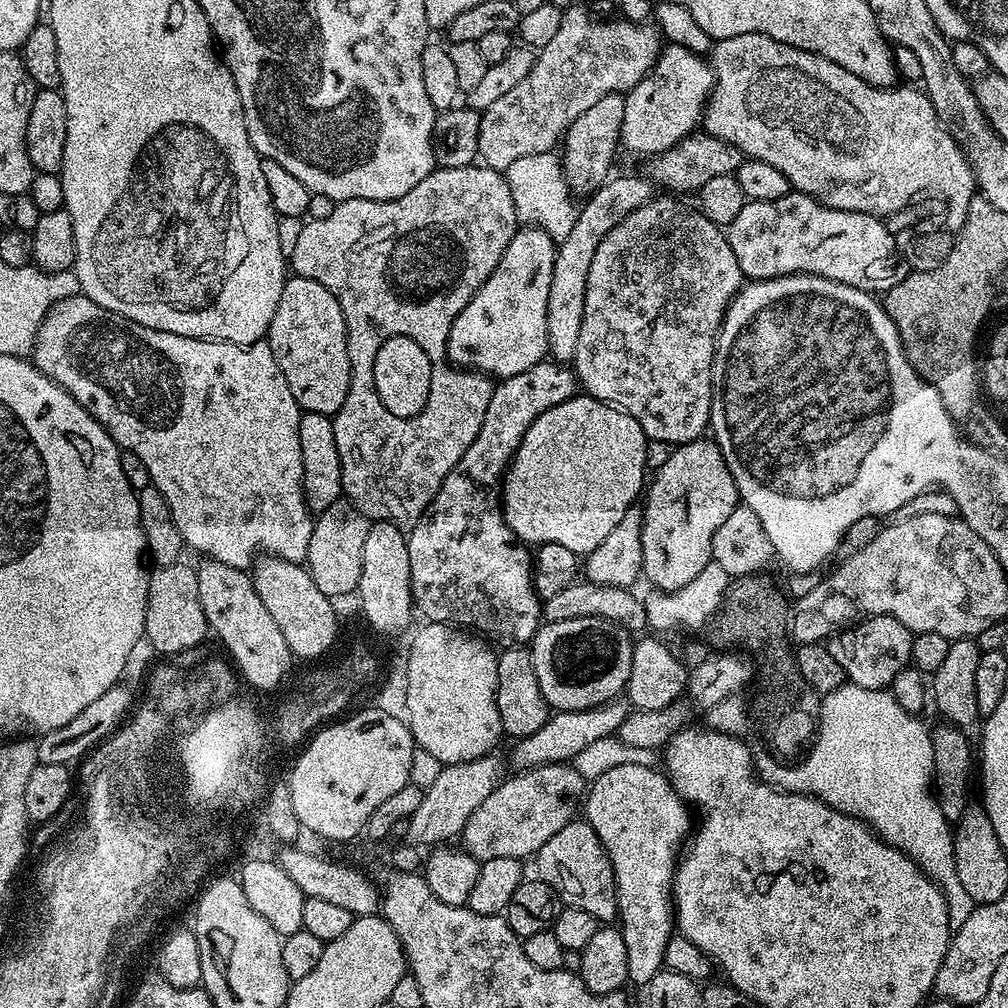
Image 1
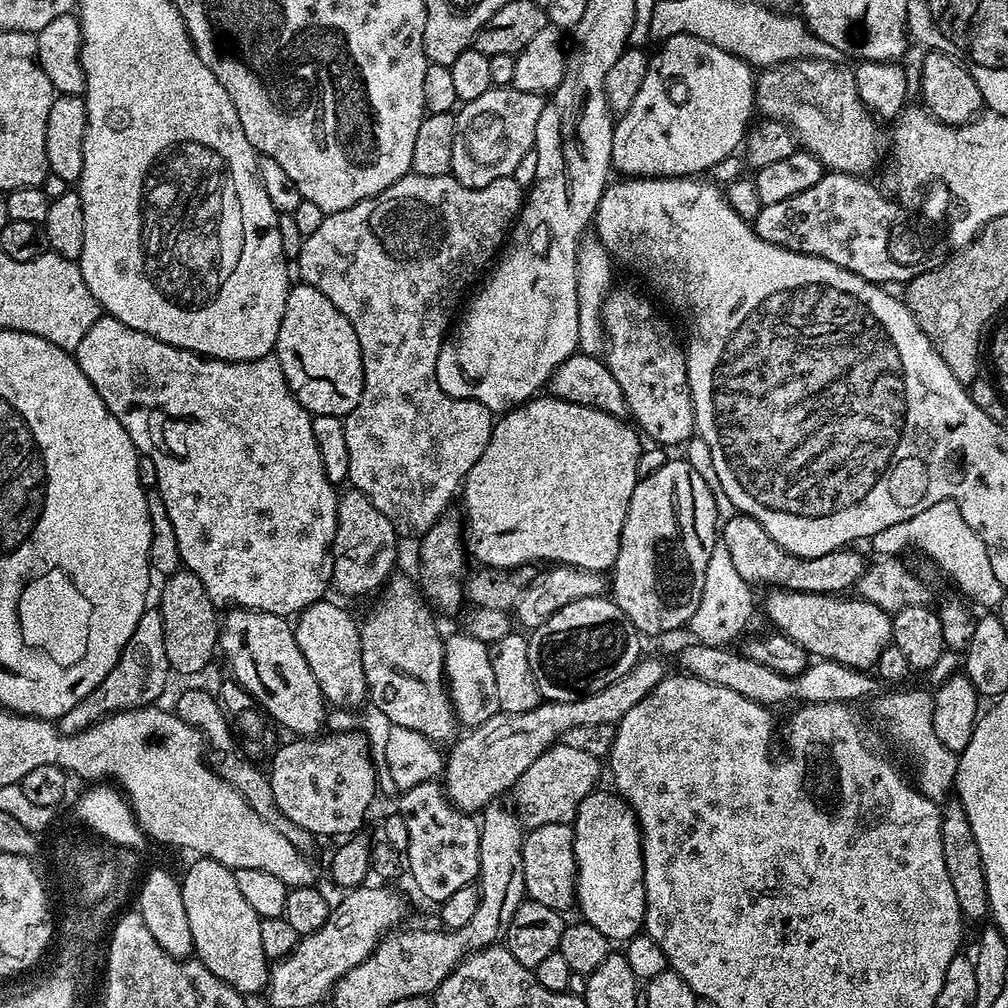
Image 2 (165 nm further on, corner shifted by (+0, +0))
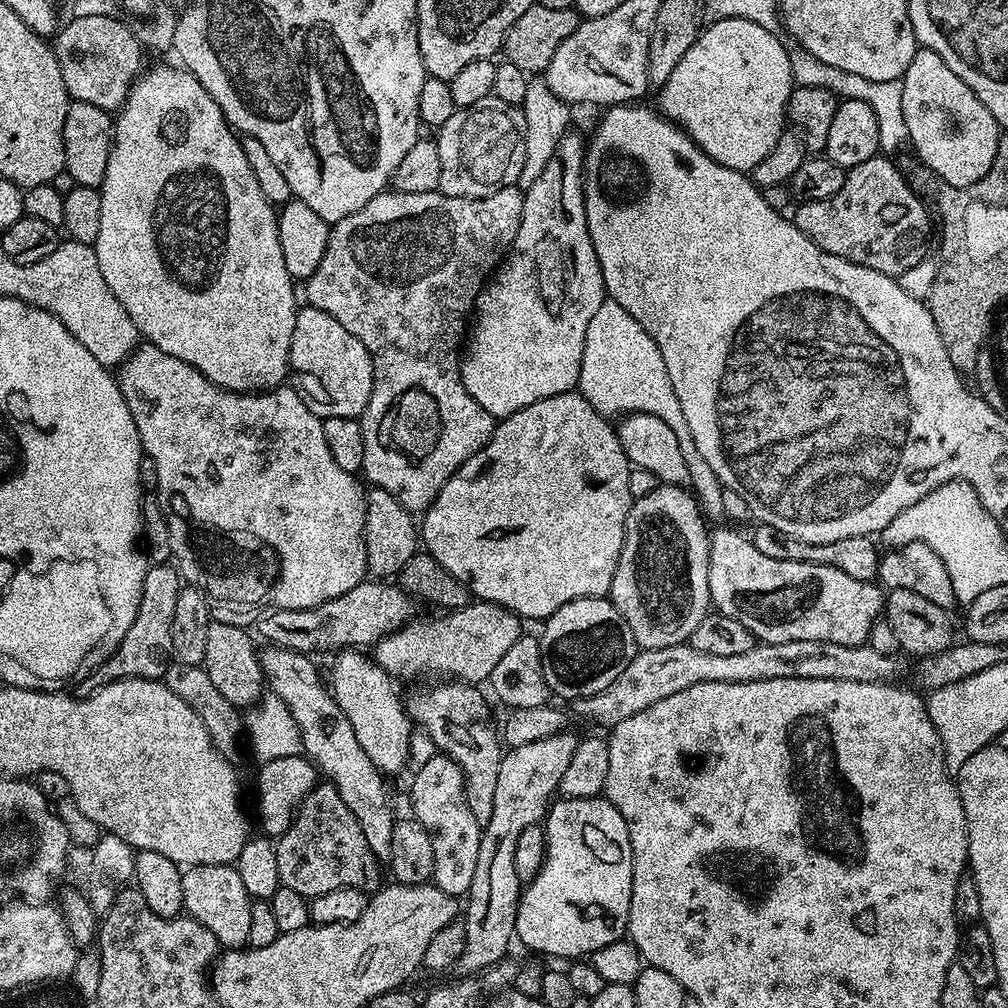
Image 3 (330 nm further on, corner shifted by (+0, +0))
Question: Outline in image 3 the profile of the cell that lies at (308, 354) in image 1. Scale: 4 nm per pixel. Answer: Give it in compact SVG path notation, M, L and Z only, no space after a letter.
M304 306L294 318L294 338L290 338L288 367L296 375L295 387L314 415L360 417L370 402L374 366L366 346L345 330L326 310Z

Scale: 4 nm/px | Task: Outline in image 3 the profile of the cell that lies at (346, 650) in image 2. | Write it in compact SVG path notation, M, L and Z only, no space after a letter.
M340 650L335 653L330 691L342 714L346 714L350 721L354 738L358 738L362 750L366 750L376 769L385 774L400 772L409 763L408 750L414 725L402 696L400 700L396 693L397 681L378 667L369 655L363 656L360 652L363 651Z

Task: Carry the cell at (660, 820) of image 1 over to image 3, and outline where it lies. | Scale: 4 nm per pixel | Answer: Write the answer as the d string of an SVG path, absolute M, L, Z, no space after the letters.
M603 795L556 798L542 821L546 850L540 873L520 893L515 939L544 956L584 958L610 942L625 939L632 905L632 847L626 822Z

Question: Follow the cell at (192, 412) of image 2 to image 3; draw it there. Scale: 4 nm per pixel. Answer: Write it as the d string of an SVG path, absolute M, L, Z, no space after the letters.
M147 342L141 343L136 351L131 352L123 364L119 365L118 379L122 398L126 398L126 406L130 406L130 418L134 418L134 426L138 426L143 455L154 458L154 466L158 466L156 492L170 530L171 559L181 577L191 587L200 589L208 597L210 616L215 623L233 624L243 628L255 625L265 612L278 608L313 608L322 602L330 602L330 598L346 594L346 590L354 590L354 586L358 586L369 575L364 554L365 485L353 473L342 470L342 466L334 462L334 454L330 454L330 446L326 446L323 419L312 413L310 406L306 406L303 396L295 387L269 388L266 392L231 392L210 382L202 373L194 370L194 366L182 362L182 358L174 358L174 354L166 354L158 350L158 346Z

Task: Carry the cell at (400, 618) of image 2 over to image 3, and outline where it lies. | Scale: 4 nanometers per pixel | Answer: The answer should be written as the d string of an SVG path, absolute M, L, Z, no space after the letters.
M436 682L433 688L425 692L416 692L406 700L408 717L419 731L425 732L433 740L437 753L446 755L462 770L464 789L466 790L466 806L470 806L470 814L483 826L490 822L490 813L494 810L494 790L498 787L498 766L502 755L502 736L498 724L492 721L488 713L488 704L484 701L481 689L467 682Z

